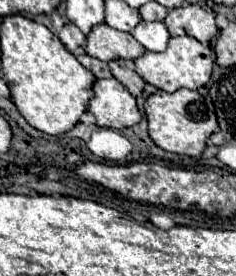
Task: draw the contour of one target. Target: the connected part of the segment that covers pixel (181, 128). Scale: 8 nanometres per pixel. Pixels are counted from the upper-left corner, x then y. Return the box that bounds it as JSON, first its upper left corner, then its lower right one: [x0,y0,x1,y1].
[145,89,219,157]

